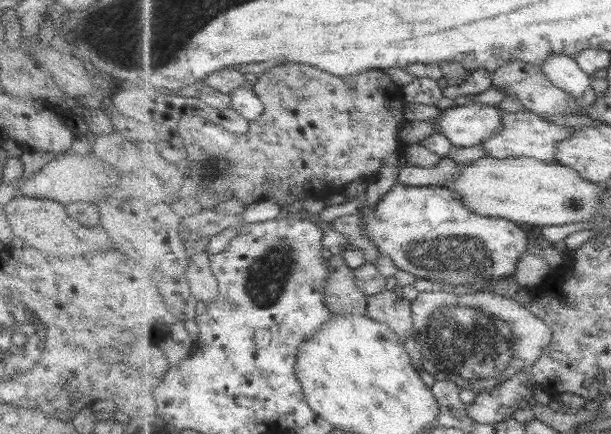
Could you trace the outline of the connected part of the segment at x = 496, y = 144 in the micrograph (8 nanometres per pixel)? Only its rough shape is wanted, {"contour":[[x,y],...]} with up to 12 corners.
{"contour":[[532,111],[509,113],[486,157],[555,163],[577,131]]}

